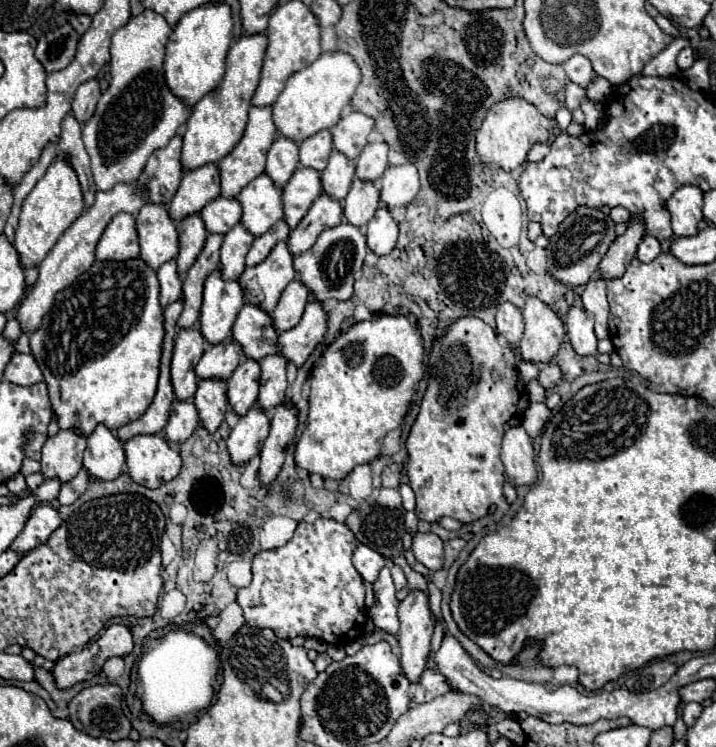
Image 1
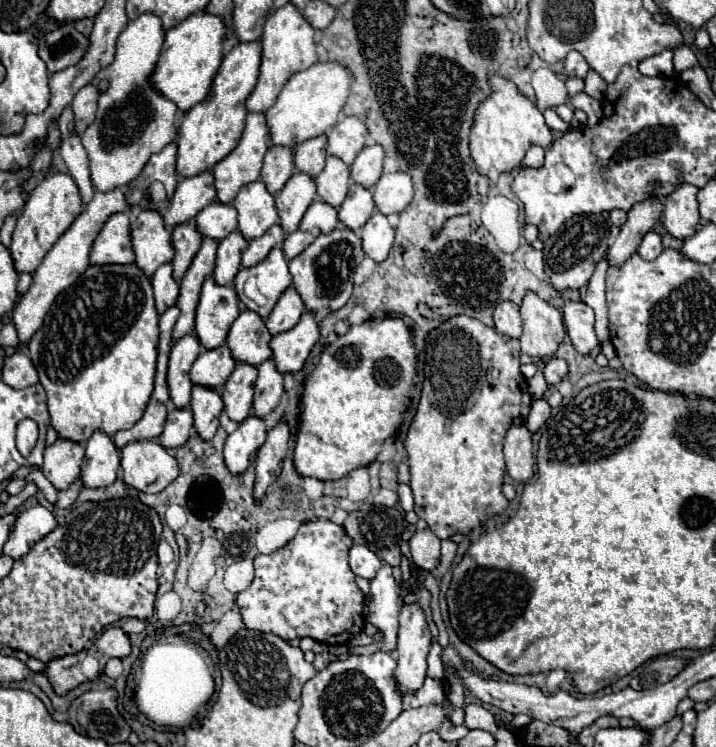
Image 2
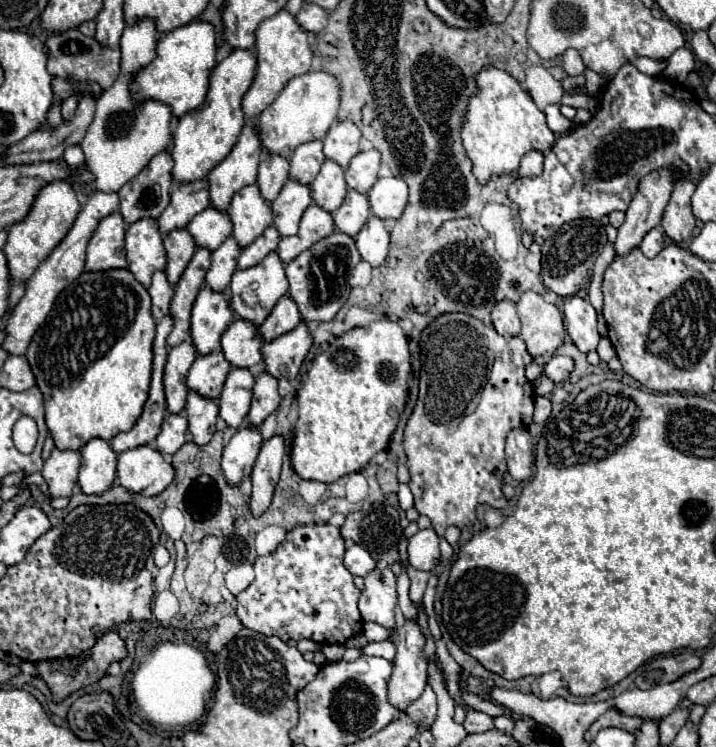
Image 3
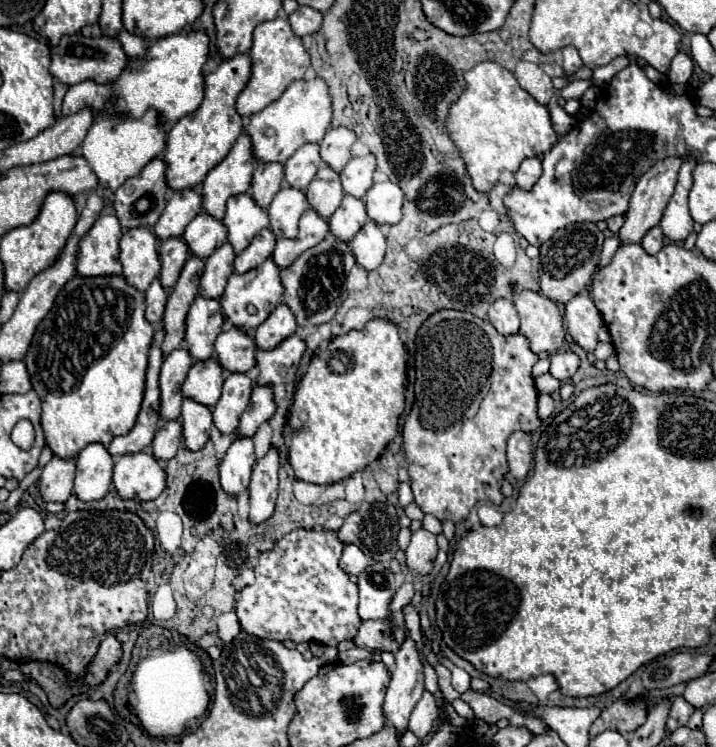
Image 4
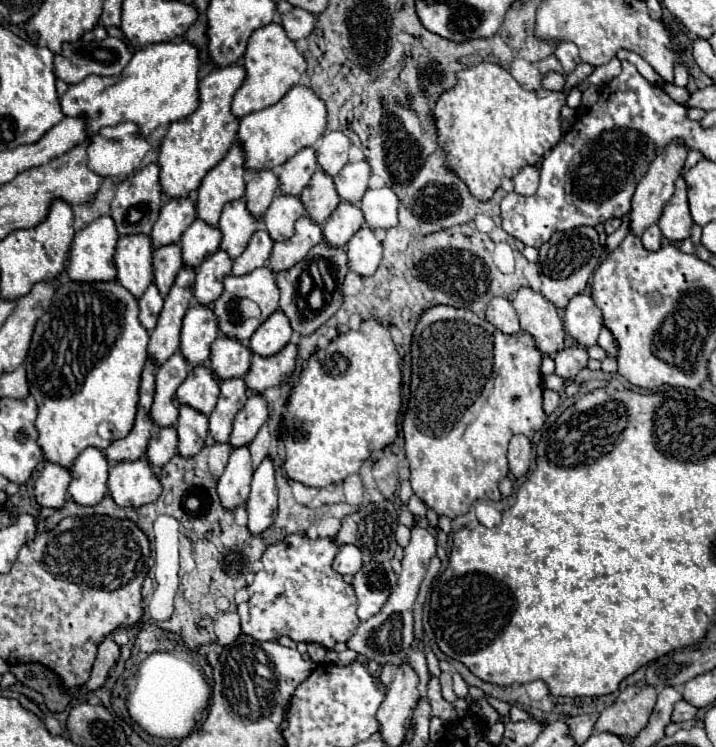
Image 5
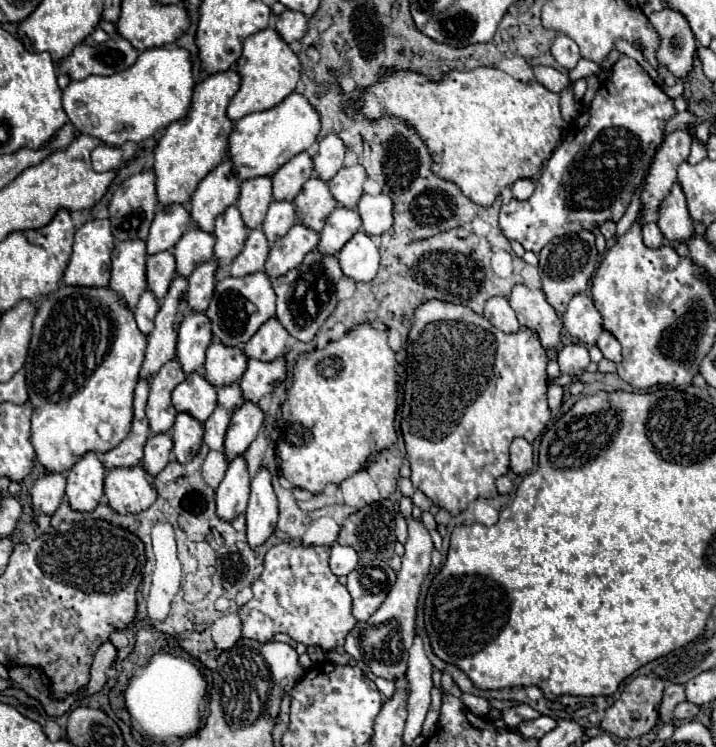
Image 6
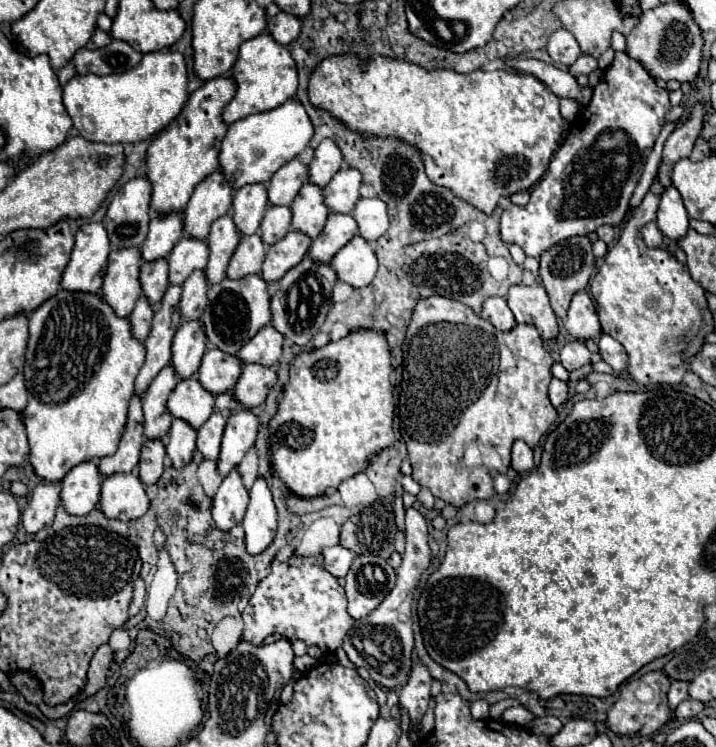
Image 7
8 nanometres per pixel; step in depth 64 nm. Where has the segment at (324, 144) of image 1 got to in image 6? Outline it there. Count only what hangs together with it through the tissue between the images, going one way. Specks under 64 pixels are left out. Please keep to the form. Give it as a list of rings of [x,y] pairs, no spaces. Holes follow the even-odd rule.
[[[308,152],[296,154],[288,160],[280,170],[272,174],[274,182],[274,198],[276,200],[294,200],[296,194],[302,190],[304,182],[314,174],[312,158]]]

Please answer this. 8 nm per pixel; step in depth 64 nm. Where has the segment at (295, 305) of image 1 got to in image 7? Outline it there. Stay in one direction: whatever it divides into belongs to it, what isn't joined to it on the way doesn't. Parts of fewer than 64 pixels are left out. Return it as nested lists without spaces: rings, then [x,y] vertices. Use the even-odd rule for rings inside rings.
[[[268,324],[240,348],[238,358],[244,364],[256,362],[264,366],[274,366],[282,356],[282,342],[284,342],[284,336],[272,324]]]

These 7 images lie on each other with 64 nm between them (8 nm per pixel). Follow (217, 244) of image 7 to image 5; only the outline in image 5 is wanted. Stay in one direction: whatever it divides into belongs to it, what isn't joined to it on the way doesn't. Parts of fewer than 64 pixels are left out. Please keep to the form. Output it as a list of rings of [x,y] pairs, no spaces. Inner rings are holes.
[[[240,198],[224,206],[218,228],[222,230],[220,248],[226,250],[234,260],[246,250],[248,240],[258,230],[258,218],[246,208],[246,200]]]

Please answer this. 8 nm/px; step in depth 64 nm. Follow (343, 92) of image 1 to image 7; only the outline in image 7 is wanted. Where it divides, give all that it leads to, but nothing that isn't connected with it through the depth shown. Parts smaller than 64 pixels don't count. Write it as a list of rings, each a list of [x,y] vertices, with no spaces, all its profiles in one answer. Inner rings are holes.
[[[290,98],[274,110],[250,114],[230,124],[228,134],[222,140],[220,168],[234,190],[254,182],[268,182],[280,166],[290,162],[310,144],[312,136],[314,136],[314,126],[308,112],[304,110],[298,98]]]

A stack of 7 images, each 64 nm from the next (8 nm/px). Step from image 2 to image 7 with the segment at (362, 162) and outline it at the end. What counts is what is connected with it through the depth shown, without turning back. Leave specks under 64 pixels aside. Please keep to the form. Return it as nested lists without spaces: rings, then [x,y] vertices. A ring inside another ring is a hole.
[[[356,168],[338,170],[330,180],[330,184],[324,186],[324,200],[330,212],[350,214],[360,198],[358,192],[360,184],[362,184],[362,174]]]

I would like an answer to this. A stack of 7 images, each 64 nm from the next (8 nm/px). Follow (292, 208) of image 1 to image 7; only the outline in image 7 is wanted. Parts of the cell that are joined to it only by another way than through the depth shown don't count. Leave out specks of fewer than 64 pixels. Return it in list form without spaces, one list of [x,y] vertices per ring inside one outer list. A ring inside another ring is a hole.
[[[270,206],[260,224],[260,234],[266,244],[276,244],[292,230],[292,218],[288,206]]]

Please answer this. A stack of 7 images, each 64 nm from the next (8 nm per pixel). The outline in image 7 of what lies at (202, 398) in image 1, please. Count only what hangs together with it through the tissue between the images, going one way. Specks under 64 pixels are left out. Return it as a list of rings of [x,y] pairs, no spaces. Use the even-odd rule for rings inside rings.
[[[174,418],[172,428],[166,438],[166,452],[172,460],[174,468],[182,468],[192,460],[192,454],[196,450],[196,430],[188,426],[182,418]]]

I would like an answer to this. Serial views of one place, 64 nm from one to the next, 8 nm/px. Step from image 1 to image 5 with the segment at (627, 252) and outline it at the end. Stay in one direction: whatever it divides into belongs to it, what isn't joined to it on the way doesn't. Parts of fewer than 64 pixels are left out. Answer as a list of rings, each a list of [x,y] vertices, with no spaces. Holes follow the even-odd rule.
[[[682,142],[670,144],[660,156],[656,156],[656,160],[650,164],[650,170],[646,172],[646,176],[638,182],[636,192],[632,196],[632,210],[630,210],[630,234],[634,236],[642,236],[644,230],[652,224],[658,222],[664,204],[670,200],[670,196],[674,194],[674,182],[682,172],[684,160],[686,160],[688,148]]]

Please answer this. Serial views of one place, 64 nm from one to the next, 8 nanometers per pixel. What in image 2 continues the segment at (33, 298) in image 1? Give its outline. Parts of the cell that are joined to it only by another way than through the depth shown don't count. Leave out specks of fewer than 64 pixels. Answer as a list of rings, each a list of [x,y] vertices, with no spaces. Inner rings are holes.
[[[122,188],[94,194],[92,202],[82,210],[82,214],[72,222],[72,226],[58,238],[58,242],[44,256],[42,264],[34,272],[34,282],[28,288],[28,292],[24,296],[20,296],[20,300],[14,308],[14,316],[12,316],[12,322],[16,324],[18,336],[20,336],[18,346],[26,346],[28,340],[32,338],[32,334],[42,326],[44,316],[50,310],[52,302],[56,300],[58,292],[66,290],[72,282],[76,282],[76,278],[90,266],[90,250],[92,250],[92,244],[94,244],[96,236],[100,234],[104,222],[116,212],[130,212],[130,210],[132,210],[132,206],[128,206]]]

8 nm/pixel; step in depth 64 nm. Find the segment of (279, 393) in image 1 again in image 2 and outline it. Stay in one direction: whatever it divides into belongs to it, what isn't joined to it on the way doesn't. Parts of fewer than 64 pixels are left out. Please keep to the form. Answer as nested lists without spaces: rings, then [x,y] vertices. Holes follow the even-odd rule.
[[[268,358],[258,366],[256,394],[254,394],[254,414],[266,416],[272,412],[284,394],[284,376],[276,370],[276,364]]]

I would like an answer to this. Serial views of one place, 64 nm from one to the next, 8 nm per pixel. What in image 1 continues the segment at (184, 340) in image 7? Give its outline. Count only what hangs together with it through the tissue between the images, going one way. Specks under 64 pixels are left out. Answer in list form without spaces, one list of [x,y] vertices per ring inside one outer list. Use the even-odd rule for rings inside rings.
[[[216,268],[204,284],[204,302],[200,312],[200,332],[204,334],[204,338],[210,344],[224,342],[242,306],[244,288],[240,286],[240,282],[228,282],[220,278],[220,268]]]

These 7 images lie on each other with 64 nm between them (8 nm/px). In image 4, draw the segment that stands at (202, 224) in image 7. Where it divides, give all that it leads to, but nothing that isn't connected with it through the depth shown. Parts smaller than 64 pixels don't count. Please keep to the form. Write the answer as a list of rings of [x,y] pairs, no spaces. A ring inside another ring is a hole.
[[[242,132],[230,154],[218,166],[214,166],[202,182],[204,210],[218,220],[224,218],[226,200],[252,188],[254,164],[256,156],[252,152],[252,140]]]

